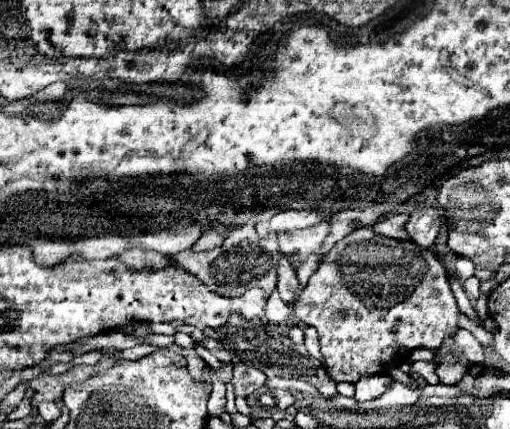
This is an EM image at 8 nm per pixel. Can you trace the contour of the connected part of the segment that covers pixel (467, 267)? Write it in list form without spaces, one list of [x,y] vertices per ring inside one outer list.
[[[462,256],[456,260],[456,274],[458,274],[460,280],[466,280],[466,278],[474,276],[474,272],[476,272],[476,266],[470,264],[470,260],[466,260]]]

